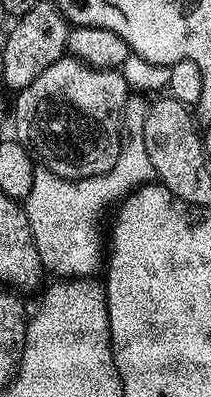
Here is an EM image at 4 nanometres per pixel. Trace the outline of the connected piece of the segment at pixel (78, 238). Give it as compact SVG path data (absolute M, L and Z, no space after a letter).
M121 146L125 149L125 162L115 160L115 164L105 173L100 174L99 176L91 176L90 178L61 178L58 174L53 174L49 170L44 168L38 168L35 172L35 180L31 180L31 192L23 200L23 205L25 208L25 215L29 221L29 227L33 233L33 239L35 240L35 248L39 252L41 257L41 265L46 271L49 270L56 276L58 279L64 280L66 278L87 278L93 275L96 275L102 269L103 266L103 242L101 246L101 217L105 214L105 209L108 206L116 207L118 204L125 201L138 186L144 186L146 184L152 183L154 181L155 175L153 172L153 165L151 162L141 162L141 146Z

